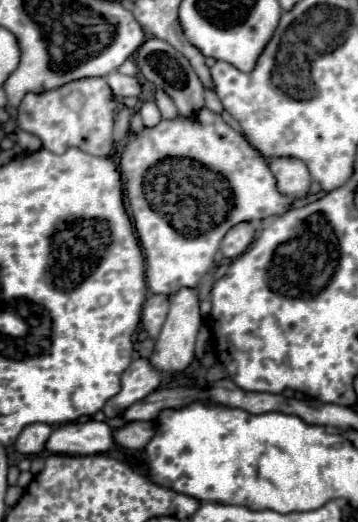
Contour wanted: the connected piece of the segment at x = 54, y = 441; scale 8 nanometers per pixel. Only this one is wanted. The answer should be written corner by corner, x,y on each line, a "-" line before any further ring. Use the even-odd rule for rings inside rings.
86,421
86,423
66,423
66,425
60,425
52,431
48,443
46,443
46,449
50,453
68,453
68,455
96,455
96,453
108,453
110,449
116,447
114,443
114,437
112,437
114,429
104,423
104,421

